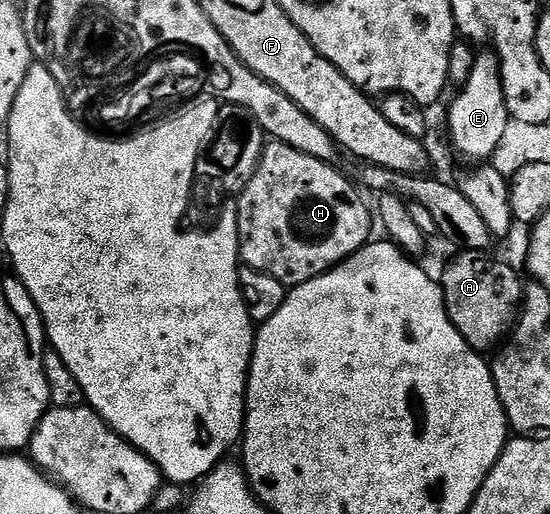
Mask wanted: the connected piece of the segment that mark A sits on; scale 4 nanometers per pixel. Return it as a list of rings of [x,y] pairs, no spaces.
[[[464,250],[458,256],[440,276],[446,312],[465,341],[485,353],[503,339],[506,326],[515,319],[524,295],[524,282],[510,265],[490,257],[489,253]]]

